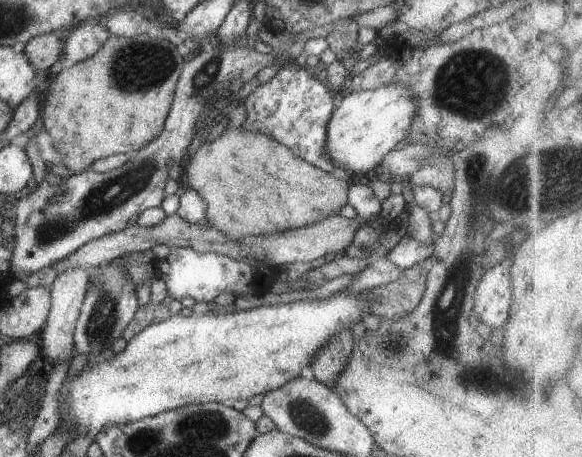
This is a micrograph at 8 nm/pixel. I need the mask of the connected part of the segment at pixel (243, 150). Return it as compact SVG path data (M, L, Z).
M226 127L219 137L213 134L211 143L208 140L197 150L185 171L187 172L184 173L184 185L199 192L208 205L208 223L233 241L250 235L262 236L284 232L306 226L327 216L337 216L339 210L348 203L349 179L308 164L287 146L262 133L248 132L242 127Z

